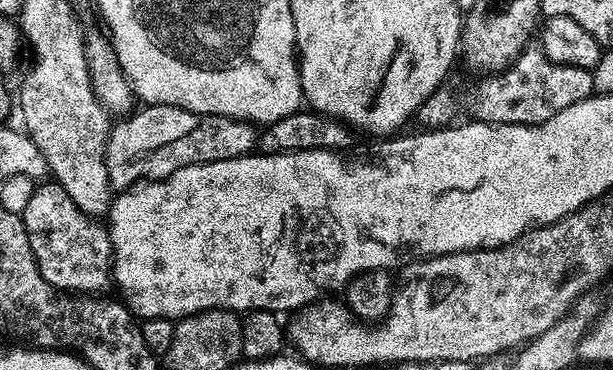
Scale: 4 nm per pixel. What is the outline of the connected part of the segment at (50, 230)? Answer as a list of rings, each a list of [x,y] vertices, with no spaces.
[[[42,182],[35,187],[32,198],[28,201],[28,206],[20,213],[28,242],[32,246],[32,254],[36,258],[36,266],[40,274],[51,286],[58,289],[63,294],[102,294],[106,287],[111,287],[112,273],[114,270],[114,247],[110,241],[109,231],[102,228],[97,219],[91,218],[68,198],[68,194],[57,182]]]

